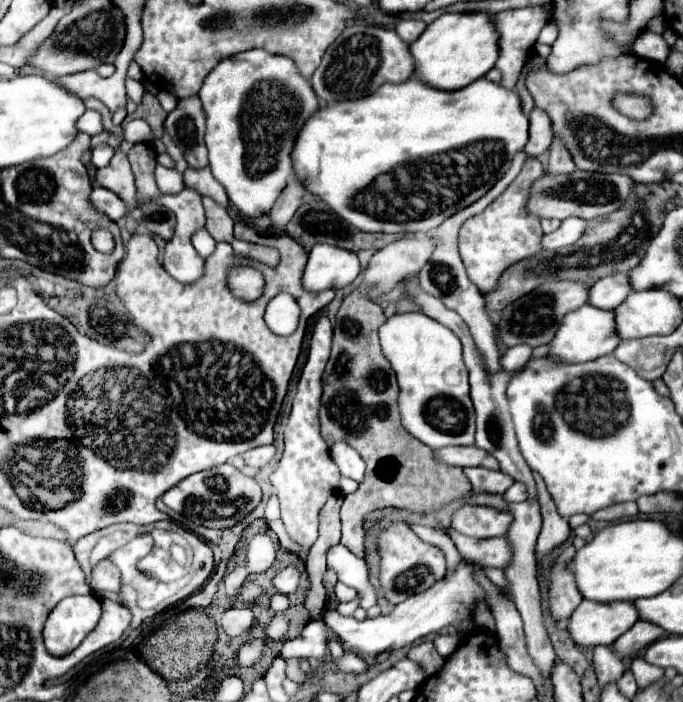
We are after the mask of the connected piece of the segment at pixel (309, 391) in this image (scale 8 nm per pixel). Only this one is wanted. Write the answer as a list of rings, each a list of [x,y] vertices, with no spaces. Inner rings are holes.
[[[320,316],[312,332],[308,362],[300,376],[292,412],[284,428],[284,454],[278,462],[278,468],[270,476],[270,482],[278,492],[282,522],[288,534],[292,536],[292,540],[304,546],[304,552],[300,554],[302,560],[306,560],[308,548],[318,538],[318,512],[328,500],[328,496],[338,490],[338,480],[340,480],[340,470],[332,462],[330,450],[324,438],[320,436],[320,420],[318,420],[320,398],[322,398],[322,372],[330,356],[330,346],[332,346],[332,324],[328,316]]]

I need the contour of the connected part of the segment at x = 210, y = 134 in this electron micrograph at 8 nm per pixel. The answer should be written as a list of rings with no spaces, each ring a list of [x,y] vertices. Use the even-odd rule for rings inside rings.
[[[258,48],[220,60],[206,76],[198,96],[208,116],[206,140],[210,168],[242,216],[256,218],[270,212],[290,172],[294,172],[290,154],[296,136],[318,110],[318,96],[314,90],[310,94],[310,88],[310,80],[298,72],[288,56],[268,54]]]

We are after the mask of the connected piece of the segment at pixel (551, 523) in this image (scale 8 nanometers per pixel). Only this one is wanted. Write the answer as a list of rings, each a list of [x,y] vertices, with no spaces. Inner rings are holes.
[[[534,472],[534,480],[536,480],[536,486],[538,486],[538,498],[540,498],[540,508],[542,508],[542,518],[544,518],[544,524],[542,524],[542,530],[540,530],[536,548],[534,548],[534,556],[540,562],[556,546],[564,544],[570,538],[572,528],[568,524],[568,518],[558,514],[556,504],[552,500],[552,496],[548,494],[546,484],[544,484],[544,480],[542,480],[542,476],[538,472]]]

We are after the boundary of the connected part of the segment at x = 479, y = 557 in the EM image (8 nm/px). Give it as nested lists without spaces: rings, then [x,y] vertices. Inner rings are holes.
[[[450,528],[448,536],[456,544],[460,556],[466,560],[486,564],[486,566],[498,566],[498,568],[510,566],[510,562],[512,562],[512,548],[510,548],[506,536],[482,540],[482,538],[464,536],[464,534],[456,532],[454,528]]]

